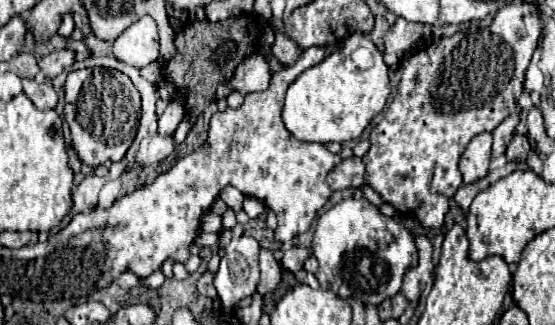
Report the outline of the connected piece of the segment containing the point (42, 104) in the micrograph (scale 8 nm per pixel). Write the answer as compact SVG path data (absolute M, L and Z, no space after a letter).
M24 78L22 80L22 88L24 88L24 94L32 100L32 104L40 110L48 110L48 108L56 108L56 102L58 102L58 96L56 96L56 90L52 88L52 84L48 86L46 82L42 80L36 80L36 78Z

